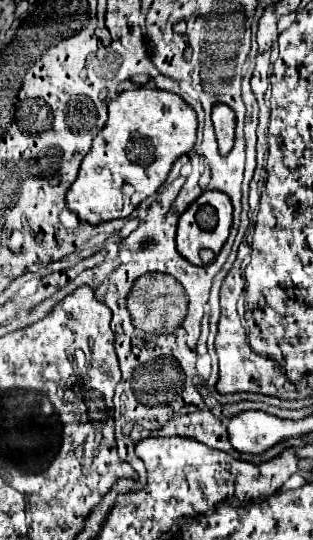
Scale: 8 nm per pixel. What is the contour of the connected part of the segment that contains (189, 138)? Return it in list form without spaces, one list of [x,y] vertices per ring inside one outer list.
[[[138,88],[138,90],[124,90],[118,98],[110,100],[108,104],[108,122],[106,128],[98,132],[92,142],[92,148],[82,160],[78,178],[66,192],[66,206],[80,218],[90,224],[100,224],[114,218],[126,218],[134,212],[134,208],[152,196],[168,178],[172,162],[192,150],[198,132],[198,118],[196,110],[178,94],[160,90],[160,88]]]

